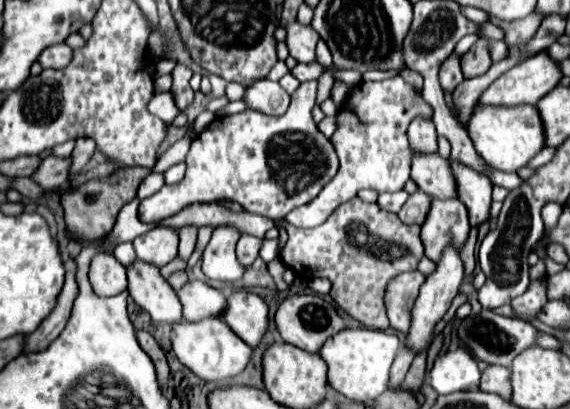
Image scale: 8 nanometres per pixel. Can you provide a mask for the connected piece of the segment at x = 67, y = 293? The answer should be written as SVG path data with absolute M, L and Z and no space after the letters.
M74 269L66 271L66 283L64 283L64 289L58 297L58 303L56 303L56 309L42 321L42 325L24 339L24 351L22 353L36 353L36 351L44 351L44 347L48 347L58 335L60 331L66 327L66 321L70 317L70 311L72 311L72 303L74 303L74 297L76 297L76 279L74 279Z

